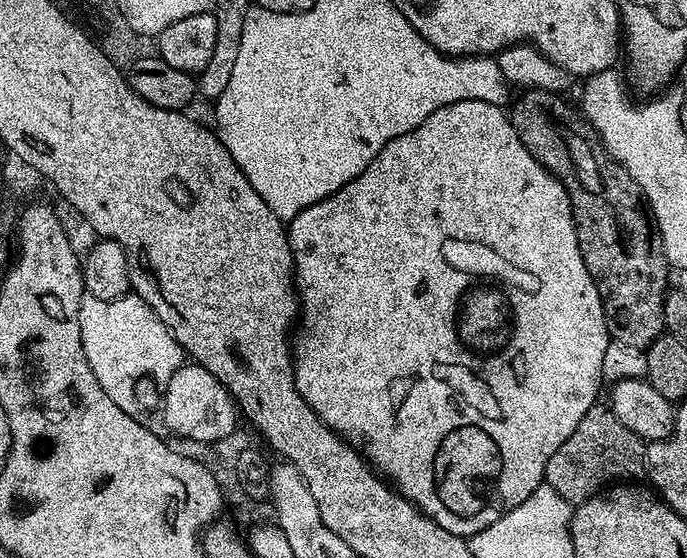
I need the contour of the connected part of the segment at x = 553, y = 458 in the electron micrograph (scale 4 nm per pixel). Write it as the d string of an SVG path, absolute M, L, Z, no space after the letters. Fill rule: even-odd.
M597 402L593 408L586 410L586 415L582 417L582 422L578 422L574 434L570 434L570 438L566 438L566 442L562 442L562 446L558 446L554 454L550 454L550 462L546 462L544 471L544 483L558 490L558 494L562 494L562 498L566 498L568 504L575 506L586 503L591 496L617 482L635 481L635 476L643 477L645 472L645 441L641 440L638 434L634 434L634 430L626 430L626 426L618 422L611 407L604 405L603 408L603 403Z

